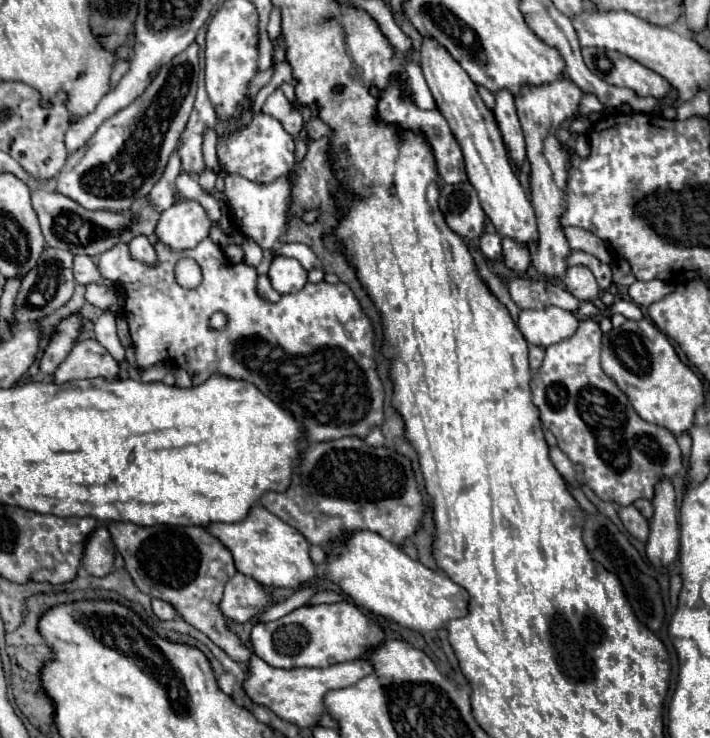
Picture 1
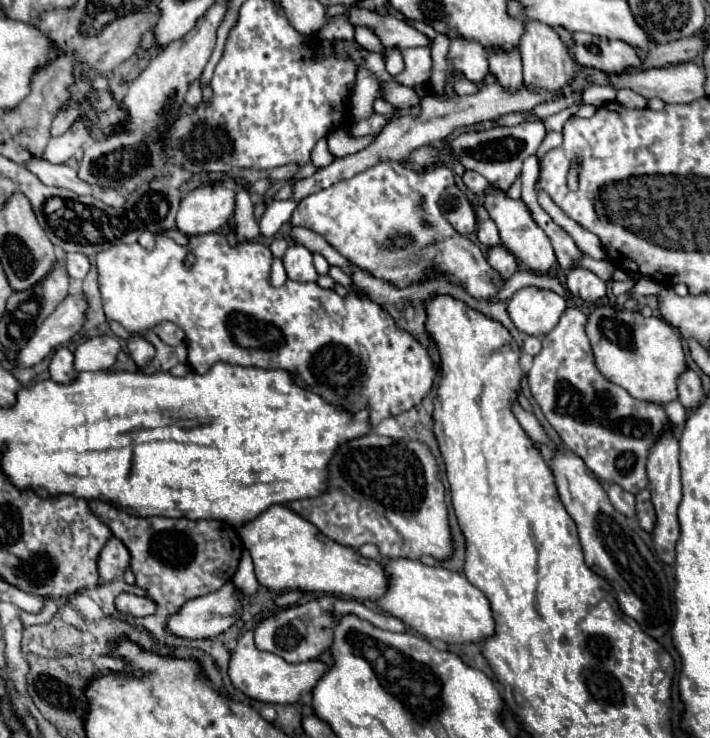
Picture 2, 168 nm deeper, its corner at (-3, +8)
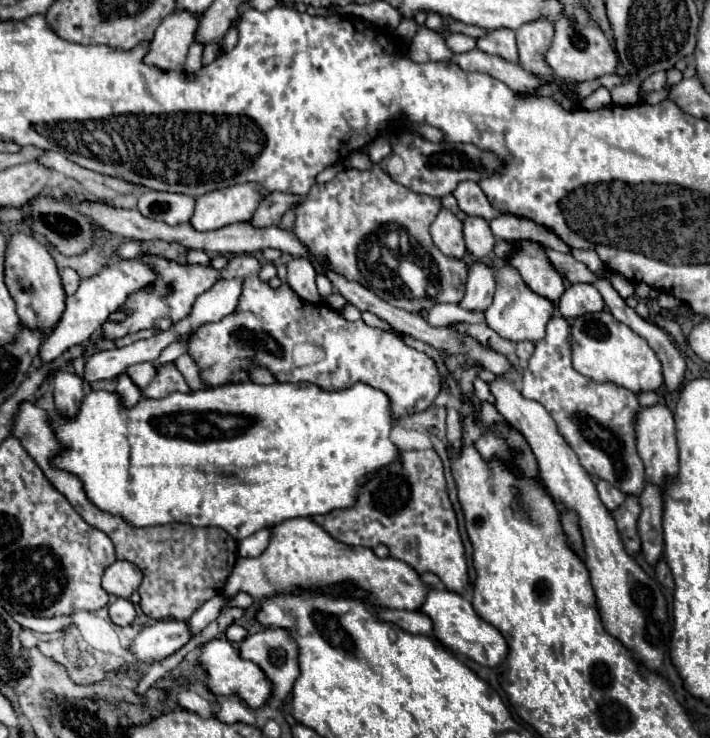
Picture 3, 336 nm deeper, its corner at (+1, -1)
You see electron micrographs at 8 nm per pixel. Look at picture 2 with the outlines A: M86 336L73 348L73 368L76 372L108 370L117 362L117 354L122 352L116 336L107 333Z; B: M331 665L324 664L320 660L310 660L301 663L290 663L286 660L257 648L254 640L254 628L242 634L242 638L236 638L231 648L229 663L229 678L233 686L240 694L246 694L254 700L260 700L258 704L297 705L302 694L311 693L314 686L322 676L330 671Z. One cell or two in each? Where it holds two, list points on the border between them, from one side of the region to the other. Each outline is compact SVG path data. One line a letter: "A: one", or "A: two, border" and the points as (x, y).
A: one
B: one

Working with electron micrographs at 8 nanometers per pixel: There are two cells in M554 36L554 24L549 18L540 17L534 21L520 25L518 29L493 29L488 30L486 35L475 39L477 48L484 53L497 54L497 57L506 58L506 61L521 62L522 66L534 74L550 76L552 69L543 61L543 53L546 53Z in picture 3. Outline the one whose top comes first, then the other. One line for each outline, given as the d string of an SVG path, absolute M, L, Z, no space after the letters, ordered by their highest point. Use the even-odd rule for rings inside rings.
M540 17L515 29L519 62L534 74L550 76L552 69L543 61L554 36L554 24L549 18Z
M493 29L486 35L475 39L477 48L484 53L497 54L497 57L506 58L506 61L519 62L515 30Z

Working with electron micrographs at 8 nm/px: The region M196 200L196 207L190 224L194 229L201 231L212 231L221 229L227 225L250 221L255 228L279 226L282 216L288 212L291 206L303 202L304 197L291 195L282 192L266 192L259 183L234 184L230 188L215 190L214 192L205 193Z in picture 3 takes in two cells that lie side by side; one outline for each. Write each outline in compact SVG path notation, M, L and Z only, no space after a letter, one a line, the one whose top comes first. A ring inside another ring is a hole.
M253 182L205 193L195 198L196 207L189 222L196 230L212 231L249 221L264 193L259 183Z
M266 192L261 205L249 219L250 224L255 228L271 227L271 225L279 226L282 216L290 210L291 206L300 204L303 200L303 196L282 192Z

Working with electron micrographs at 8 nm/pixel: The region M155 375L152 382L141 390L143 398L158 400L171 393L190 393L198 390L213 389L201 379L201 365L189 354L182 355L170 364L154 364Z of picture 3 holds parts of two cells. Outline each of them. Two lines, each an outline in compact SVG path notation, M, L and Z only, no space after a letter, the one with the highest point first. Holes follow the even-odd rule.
M189 354L176 359L175 364L193 391L213 389L213 386L203 382L203 379L201 379L201 365L198 365L197 361Z
M175 362L170 364L156 363L154 366L155 375L152 378L152 382L144 390L141 390L143 398L147 398L147 400L158 400L175 392L193 392Z

